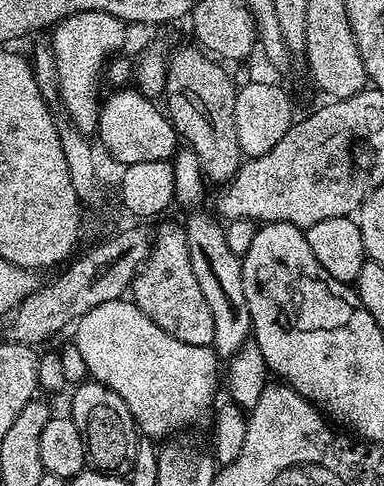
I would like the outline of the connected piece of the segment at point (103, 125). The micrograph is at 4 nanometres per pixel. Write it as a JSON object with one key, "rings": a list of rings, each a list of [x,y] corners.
{"rings":[[[118,88],[110,99],[101,103],[98,112],[97,141],[125,168],[132,164],[144,164],[144,160],[171,161],[180,149],[180,137],[173,124],[161,109],[159,111],[149,97],[134,88]]]}

